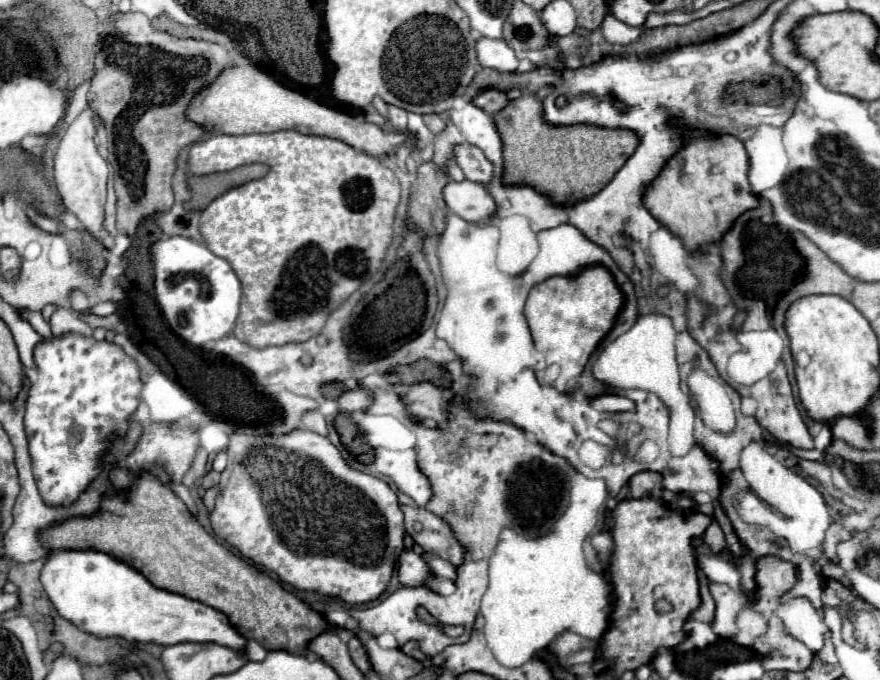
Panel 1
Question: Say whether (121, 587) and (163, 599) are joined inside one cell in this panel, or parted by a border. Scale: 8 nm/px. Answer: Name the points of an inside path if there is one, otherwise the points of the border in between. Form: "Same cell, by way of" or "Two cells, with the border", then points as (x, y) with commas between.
Same cell, by way of (141, 591)

